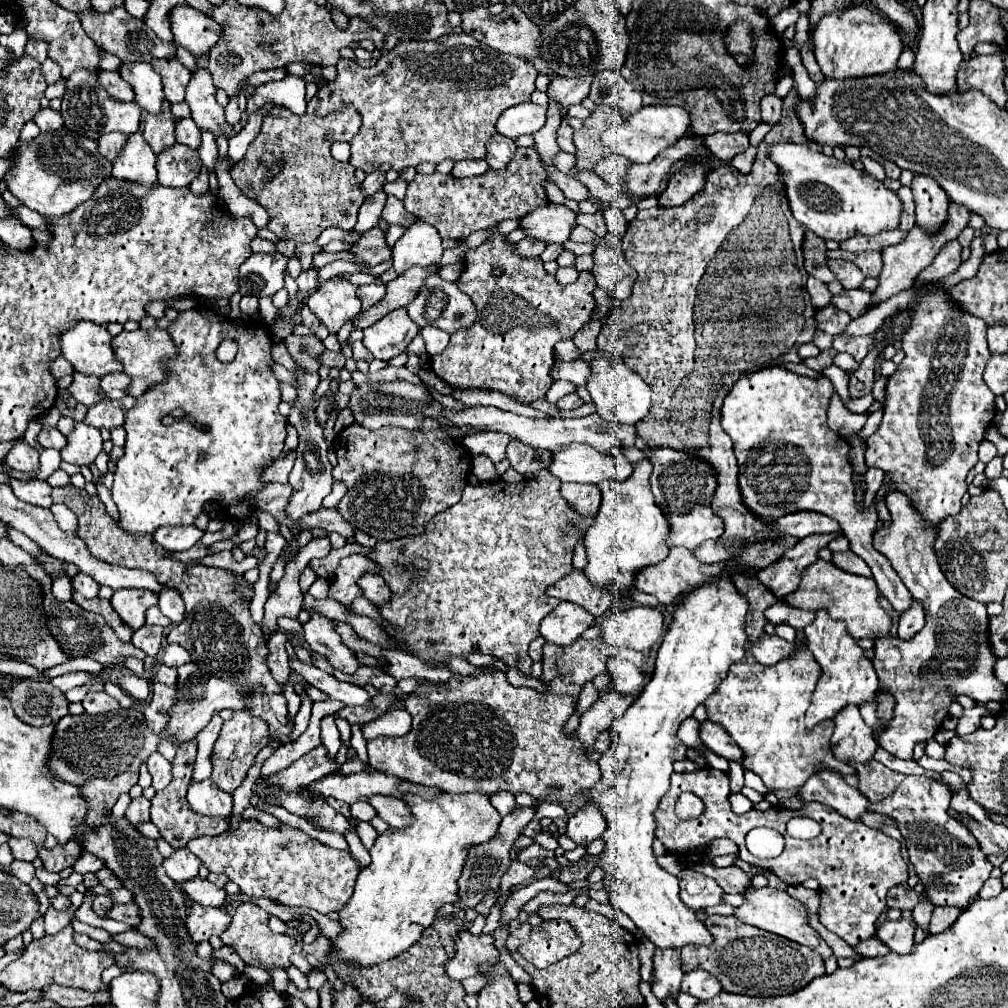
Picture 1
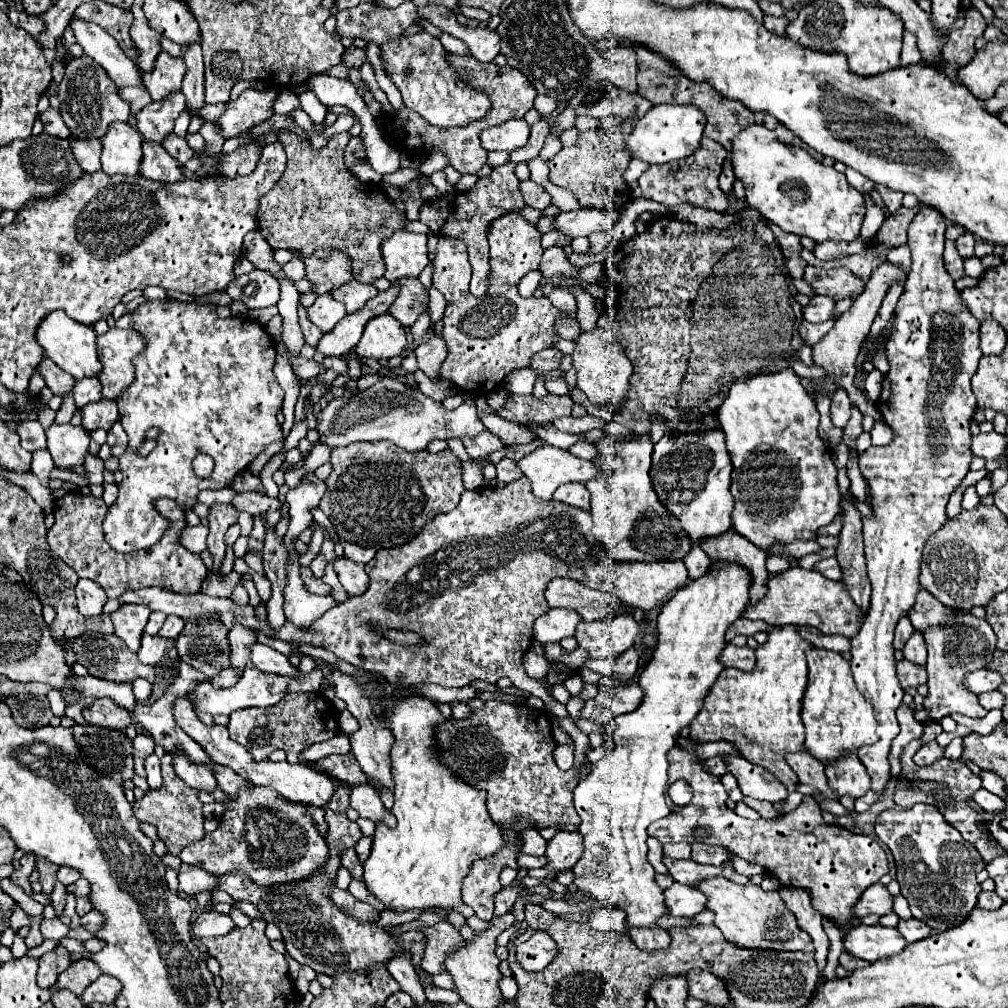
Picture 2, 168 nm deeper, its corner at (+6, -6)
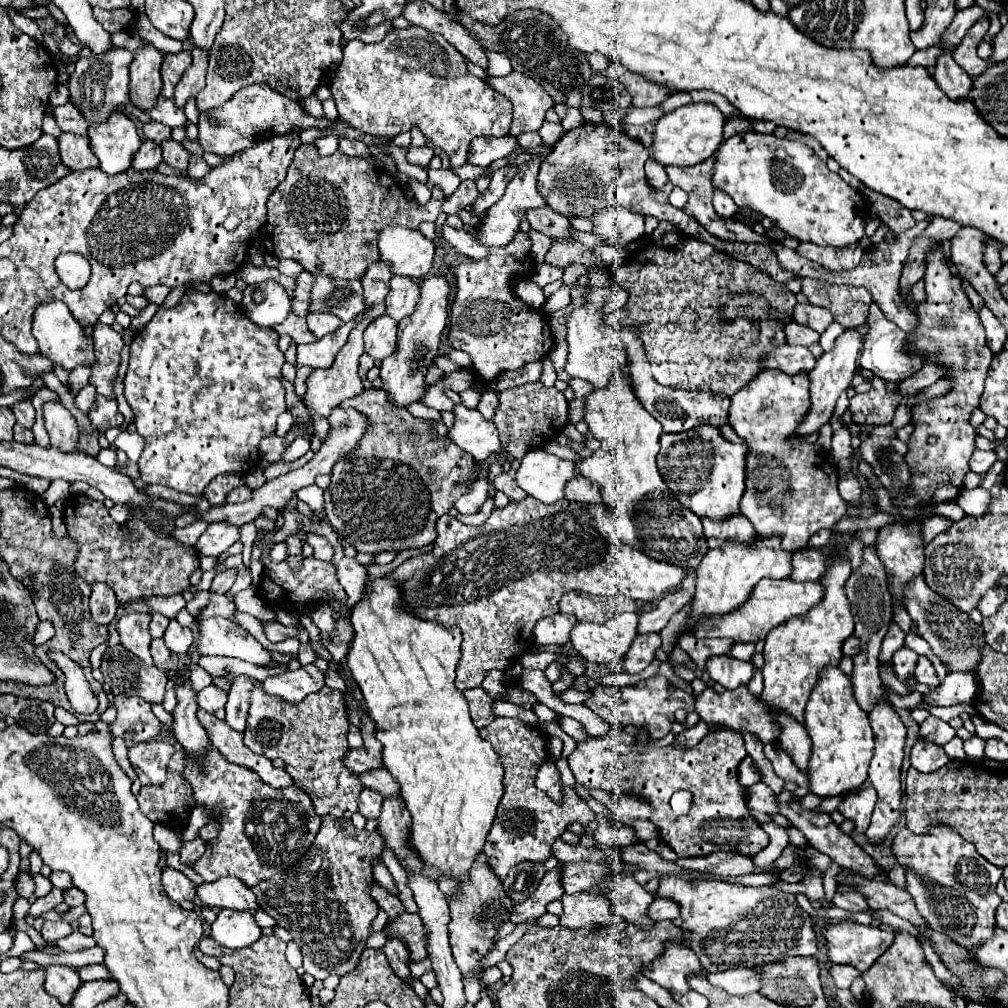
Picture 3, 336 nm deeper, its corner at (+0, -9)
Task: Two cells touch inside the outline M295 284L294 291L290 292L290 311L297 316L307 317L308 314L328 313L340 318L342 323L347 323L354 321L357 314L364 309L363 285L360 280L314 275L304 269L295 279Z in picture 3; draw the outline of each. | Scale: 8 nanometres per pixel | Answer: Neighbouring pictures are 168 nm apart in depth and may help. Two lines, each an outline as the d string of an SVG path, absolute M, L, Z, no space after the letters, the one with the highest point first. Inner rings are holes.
M303 270L295 279L296 286L290 292L290 311L300 317L307 317L309 309L310 293L312 293L314 274Z
M314 275L312 293L310 293L308 314L328 313L337 316L342 323L354 321L364 309L363 285L360 280L330 278L330 276Z

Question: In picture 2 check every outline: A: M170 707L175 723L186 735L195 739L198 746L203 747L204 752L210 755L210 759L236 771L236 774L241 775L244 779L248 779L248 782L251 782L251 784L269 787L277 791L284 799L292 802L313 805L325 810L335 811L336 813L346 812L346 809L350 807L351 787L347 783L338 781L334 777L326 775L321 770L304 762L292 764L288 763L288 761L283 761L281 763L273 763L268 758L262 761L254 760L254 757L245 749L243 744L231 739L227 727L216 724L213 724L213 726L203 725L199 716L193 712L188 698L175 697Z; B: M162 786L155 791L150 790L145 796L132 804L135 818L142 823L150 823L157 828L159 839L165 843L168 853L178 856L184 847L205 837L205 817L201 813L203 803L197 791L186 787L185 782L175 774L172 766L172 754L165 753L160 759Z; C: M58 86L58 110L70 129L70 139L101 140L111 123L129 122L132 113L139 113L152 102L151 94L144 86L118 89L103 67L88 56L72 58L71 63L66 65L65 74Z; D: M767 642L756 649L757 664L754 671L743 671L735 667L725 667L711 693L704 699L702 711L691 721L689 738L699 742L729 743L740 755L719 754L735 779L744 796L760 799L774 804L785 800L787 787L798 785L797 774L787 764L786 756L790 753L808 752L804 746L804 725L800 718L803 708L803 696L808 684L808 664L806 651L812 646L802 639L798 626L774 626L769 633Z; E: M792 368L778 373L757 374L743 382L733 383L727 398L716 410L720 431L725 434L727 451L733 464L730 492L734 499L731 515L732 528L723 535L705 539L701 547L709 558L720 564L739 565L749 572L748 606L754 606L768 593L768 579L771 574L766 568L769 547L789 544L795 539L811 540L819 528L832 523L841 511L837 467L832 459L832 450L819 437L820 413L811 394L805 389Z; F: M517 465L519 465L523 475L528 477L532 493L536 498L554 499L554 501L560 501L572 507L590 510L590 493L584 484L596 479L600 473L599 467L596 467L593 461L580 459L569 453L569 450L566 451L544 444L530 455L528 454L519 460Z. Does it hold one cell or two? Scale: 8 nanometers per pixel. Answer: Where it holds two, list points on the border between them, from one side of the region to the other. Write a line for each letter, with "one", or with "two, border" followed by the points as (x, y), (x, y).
A: two, border (347, 786), (340, 785), (323, 807)
B: one
C: two, border (119, 89), (117, 93), (127, 103), (131, 113)
D: two, border (739, 755), (759, 766), (765, 767), (785, 788)
E: two, border (731, 528), (758, 547), (768, 551)
F: two, border (583, 484), (574, 481), (564, 482), (553, 492), (552, 498)

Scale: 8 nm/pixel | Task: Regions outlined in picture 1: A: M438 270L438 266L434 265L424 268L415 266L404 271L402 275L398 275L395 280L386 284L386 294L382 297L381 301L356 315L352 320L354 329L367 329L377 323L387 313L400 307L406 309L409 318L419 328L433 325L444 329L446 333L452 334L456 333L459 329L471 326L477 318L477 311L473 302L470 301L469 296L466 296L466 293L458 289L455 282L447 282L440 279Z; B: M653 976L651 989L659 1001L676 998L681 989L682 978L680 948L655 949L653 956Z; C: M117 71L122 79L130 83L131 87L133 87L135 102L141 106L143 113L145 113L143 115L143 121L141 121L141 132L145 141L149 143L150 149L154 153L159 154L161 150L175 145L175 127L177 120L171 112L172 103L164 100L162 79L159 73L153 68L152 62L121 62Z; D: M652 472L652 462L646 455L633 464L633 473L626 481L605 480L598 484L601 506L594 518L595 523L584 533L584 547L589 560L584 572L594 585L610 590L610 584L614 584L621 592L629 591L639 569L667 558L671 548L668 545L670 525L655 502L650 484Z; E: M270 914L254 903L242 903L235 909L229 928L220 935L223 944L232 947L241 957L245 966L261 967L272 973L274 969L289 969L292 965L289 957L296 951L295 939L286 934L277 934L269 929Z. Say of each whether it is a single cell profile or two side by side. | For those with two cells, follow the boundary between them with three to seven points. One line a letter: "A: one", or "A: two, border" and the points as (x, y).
A: two, border (437, 275), (431, 274), (428, 276), (420, 284), (412, 299), (403, 307)
B: one
C: two, border (163, 99), (159, 112), (145, 113)
D: one
E: one

